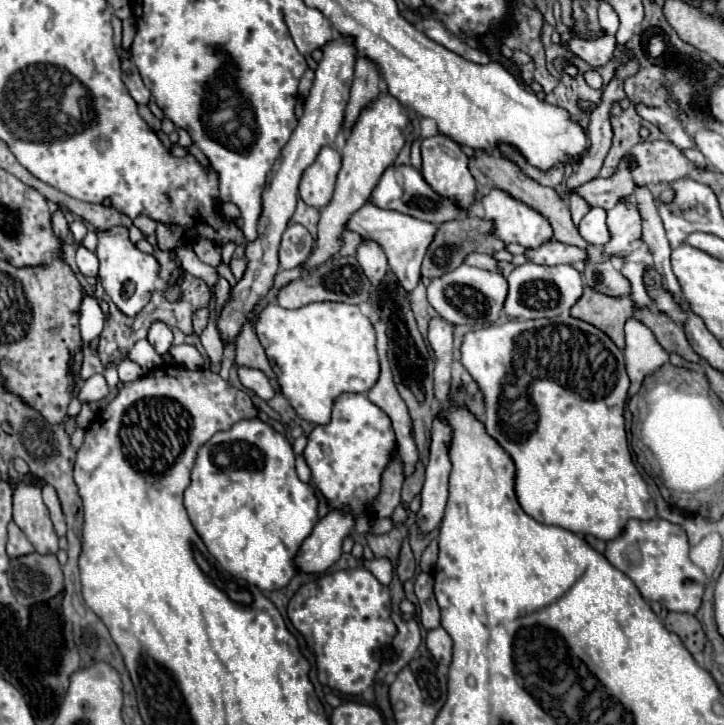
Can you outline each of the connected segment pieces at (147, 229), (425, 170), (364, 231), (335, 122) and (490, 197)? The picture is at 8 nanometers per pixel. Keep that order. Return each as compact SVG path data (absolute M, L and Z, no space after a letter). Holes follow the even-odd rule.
M138 216L138 218L134 220L134 226L138 226L138 228L142 230L142 234L144 234L144 236L150 236L150 234L154 234L154 230L156 230L156 224L154 224L154 220L150 220L148 216Z
M438 134L438 136L432 136L432 138L424 138L422 140L422 176L424 180L430 184L430 188L444 196L444 198L450 198L458 204L460 210L466 210L466 214L470 216L472 212L472 204L476 202L476 180L472 178L470 170L468 170L468 164L466 164L468 156L462 152L460 144L456 144L452 138L444 136L444 134Z
M368 202L348 218L346 228L360 234L364 240L374 240L382 246L382 250L388 258L390 270L398 278L398 282L400 282L400 286L404 288L406 294L410 294L418 286L420 264L422 264L424 254L426 254L426 248L430 246L430 240L434 238L434 228L436 228L434 224L414 220L412 216L402 216L400 212L382 210L382 208Z
M336 36L332 38L324 48L324 56L318 62L316 78L310 88L310 94L304 102L304 114L298 120L296 130L292 132L290 142L282 150L282 156L276 160L270 176L268 186L264 192L264 210L262 210L262 224L258 228L258 240L246 244L246 260L248 270L246 276L236 284L232 290L232 298L218 316L218 328L222 332L224 340L234 340L236 334L242 330L242 324L246 322L246 312L254 310L254 306L264 298L264 294L270 290L274 274L278 270L278 244L280 236L286 230L294 208L296 208L296 194L298 194L298 182L302 172L314 162L314 156L318 156L322 146L334 144L334 138L338 130L342 128L344 120L344 108L350 96L350 86L354 80L354 64L356 64L356 46L354 38L350 36ZM238 296L246 296L244 300Z
M492 188L488 194L484 194L484 196L480 198L480 202L482 202L482 208L484 208L484 216L482 216L482 218L494 224L492 234L494 234L498 240L502 240L504 244L516 242L516 244L520 244L520 246L524 246L524 248L536 248L536 246L540 246L540 244L544 244L544 242L550 242L550 240L554 238L554 230L552 230L552 226L550 226L550 222L548 222L546 216L542 216L540 212L536 212L536 210L530 208L528 204L524 204L524 202L520 202L520 200L516 200L516 198L512 198L512 196L510 196L508 192L504 192L504 190Z

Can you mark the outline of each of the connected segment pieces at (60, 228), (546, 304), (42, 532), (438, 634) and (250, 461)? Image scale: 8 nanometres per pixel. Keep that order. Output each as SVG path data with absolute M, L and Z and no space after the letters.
M58 206L58 210L52 214L52 228L54 228L56 236L62 236L62 238L68 236L68 222L62 214L62 206Z
M522 264L510 272L508 280L508 296L504 302L504 312L512 318L536 320L536 318L550 318L560 316L562 312L570 310L578 296L582 296L582 276L570 264L564 266L540 266L540 264Z
M12 480L12 518L26 534L38 554L56 554L58 536L54 532L50 512L42 500L42 490L24 480Z
M444 628L430 630L428 638L426 638L426 646L428 646L432 658L438 664L446 664L446 666L450 664L450 658L452 658L452 638L450 638L450 634Z
M260 418L236 422L230 430L216 432L200 450L192 468L190 486L184 494L184 506L192 526L204 540L208 552L226 572L260 590L280 590L296 576L296 554L304 538L318 522L316 490L296 476L296 454L284 434L276 432Z

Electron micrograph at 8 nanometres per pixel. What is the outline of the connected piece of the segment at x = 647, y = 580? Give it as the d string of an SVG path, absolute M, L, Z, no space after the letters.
M630 520L622 536L608 542L604 556L640 590L646 600L660 602L666 610L696 614L702 604L706 574L688 558L688 538L682 526L668 520Z

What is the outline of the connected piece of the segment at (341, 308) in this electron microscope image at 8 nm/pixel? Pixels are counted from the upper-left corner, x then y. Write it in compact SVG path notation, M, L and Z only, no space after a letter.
M270 302L260 312L256 334L272 364L280 392L288 398L298 416L312 424L328 424L332 406L340 394L364 394L380 376L374 328L354 304L314 302L286 310Z

